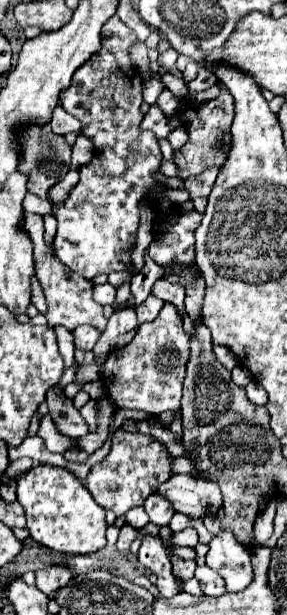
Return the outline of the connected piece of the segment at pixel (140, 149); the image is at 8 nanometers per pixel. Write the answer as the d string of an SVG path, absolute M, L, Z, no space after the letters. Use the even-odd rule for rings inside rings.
M107 21L103 25L101 49L77 75L73 75L73 83L69 89L61 93L61 105L65 111L75 115L83 125L83 135L87 135L95 145L95 157L91 163L79 169L79 183L69 191L67 199L53 207L53 215L57 219L57 235L55 235L55 253L61 263L65 263L71 271L85 275L87 279L97 275L109 275L111 271L125 271L125 265L117 259L117 253L129 249L137 237L139 225L139 203L157 187L151 179L153 171L159 171L159 163L163 159L159 151L157 137L149 131L143 131L139 125L143 121L143 113L139 111L143 103L143 79L133 69L129 59L129 47L137 41L137 35L123 21Z

